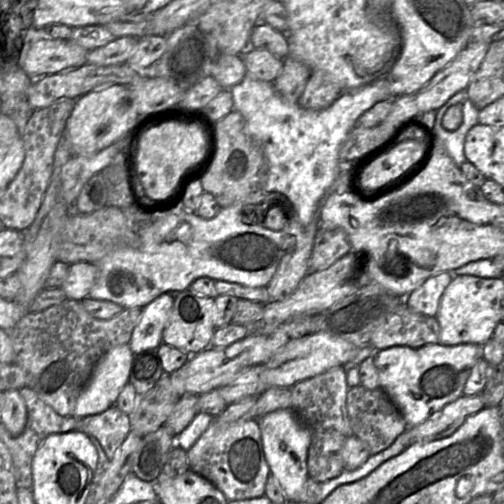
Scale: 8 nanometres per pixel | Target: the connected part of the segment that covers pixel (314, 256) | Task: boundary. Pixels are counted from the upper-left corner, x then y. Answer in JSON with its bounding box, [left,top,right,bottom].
[308,228,350,273]

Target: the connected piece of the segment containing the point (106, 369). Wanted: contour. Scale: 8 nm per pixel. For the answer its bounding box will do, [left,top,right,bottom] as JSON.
[73,344,133,419]

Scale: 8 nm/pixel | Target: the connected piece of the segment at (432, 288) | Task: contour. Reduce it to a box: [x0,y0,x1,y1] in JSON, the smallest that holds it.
[404,272,452,317]

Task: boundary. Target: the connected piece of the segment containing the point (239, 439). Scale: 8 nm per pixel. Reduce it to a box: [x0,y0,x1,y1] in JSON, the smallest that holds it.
[187,418,270,501]

